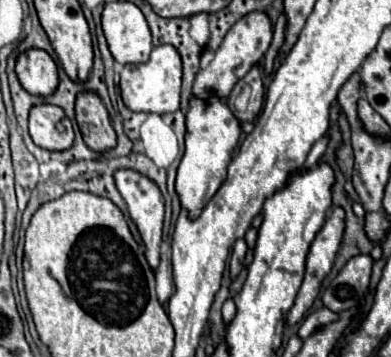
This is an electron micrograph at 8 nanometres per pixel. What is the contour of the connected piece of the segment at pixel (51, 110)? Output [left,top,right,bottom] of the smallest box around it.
[29,105,73,151]

